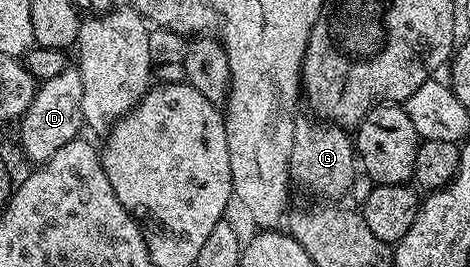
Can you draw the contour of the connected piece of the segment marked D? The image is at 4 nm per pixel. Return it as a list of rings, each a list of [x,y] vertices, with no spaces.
[[[69,65],[57,77],[42,80],[35,90],[35,99],[29,109],[18,120],[19,143],[23,151],[32,159],[32,164],[48,163],[61,149],[61,145],[69,145],[69,141],[80,138],[84,130],[83,110],[81,109],[81,73],[78,66]]]

